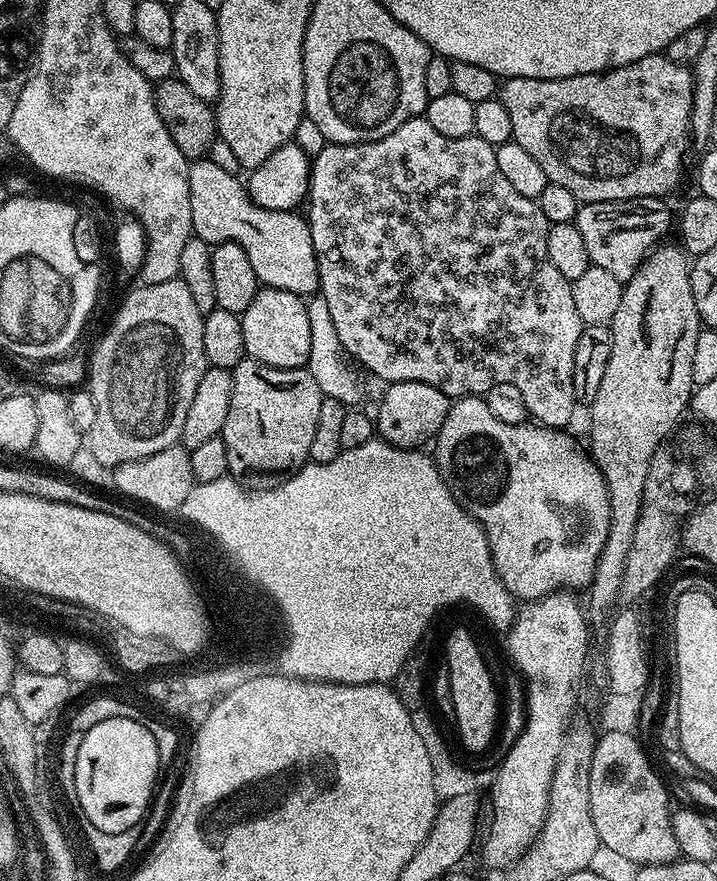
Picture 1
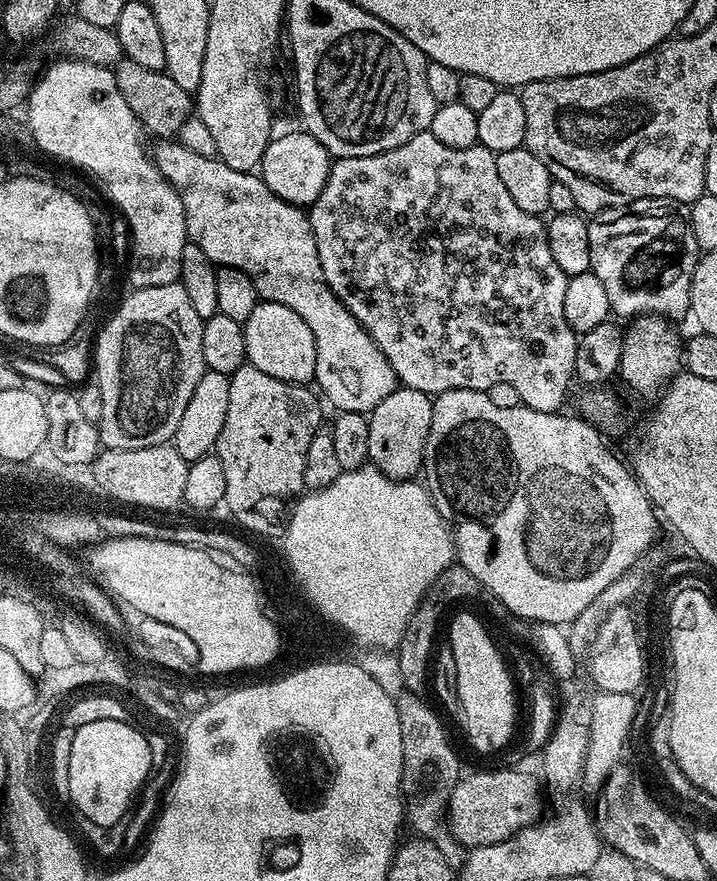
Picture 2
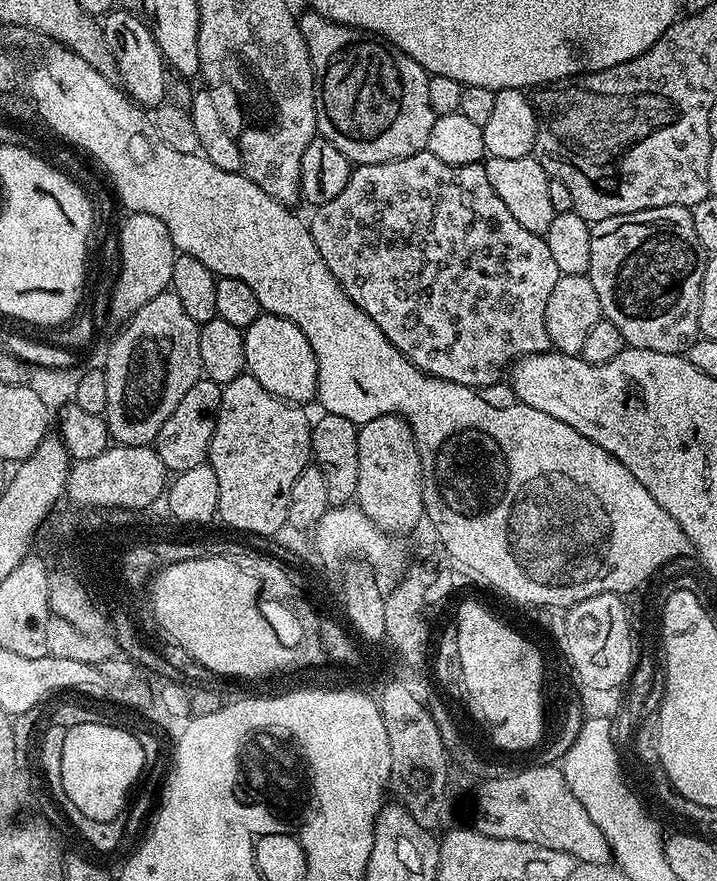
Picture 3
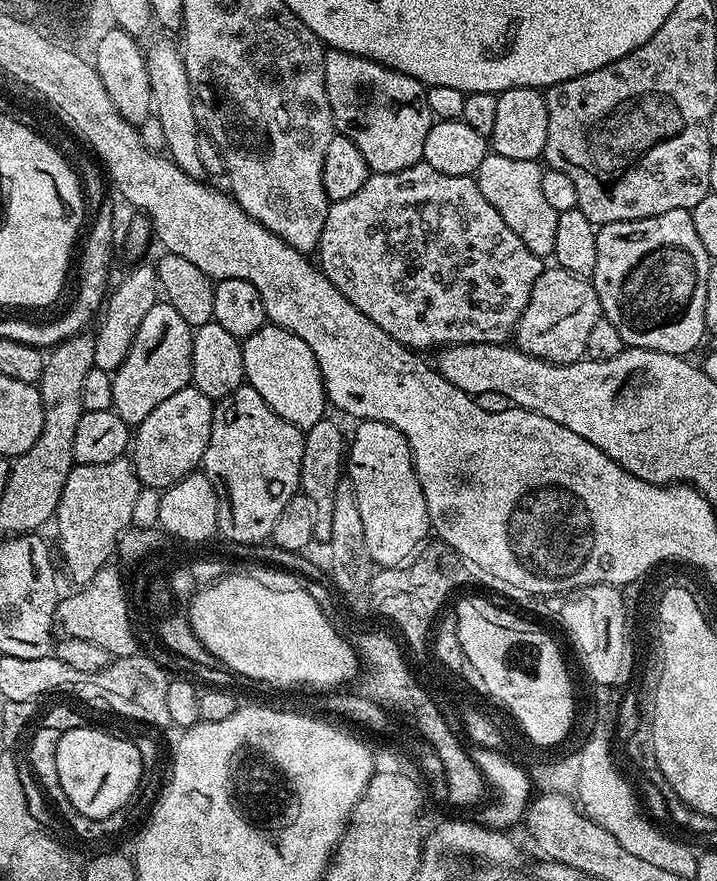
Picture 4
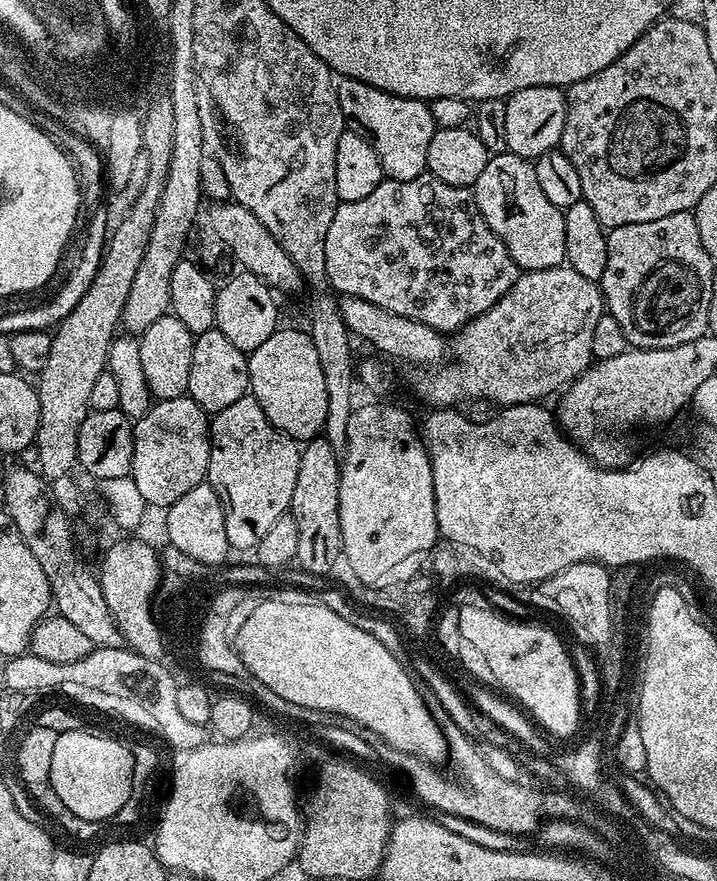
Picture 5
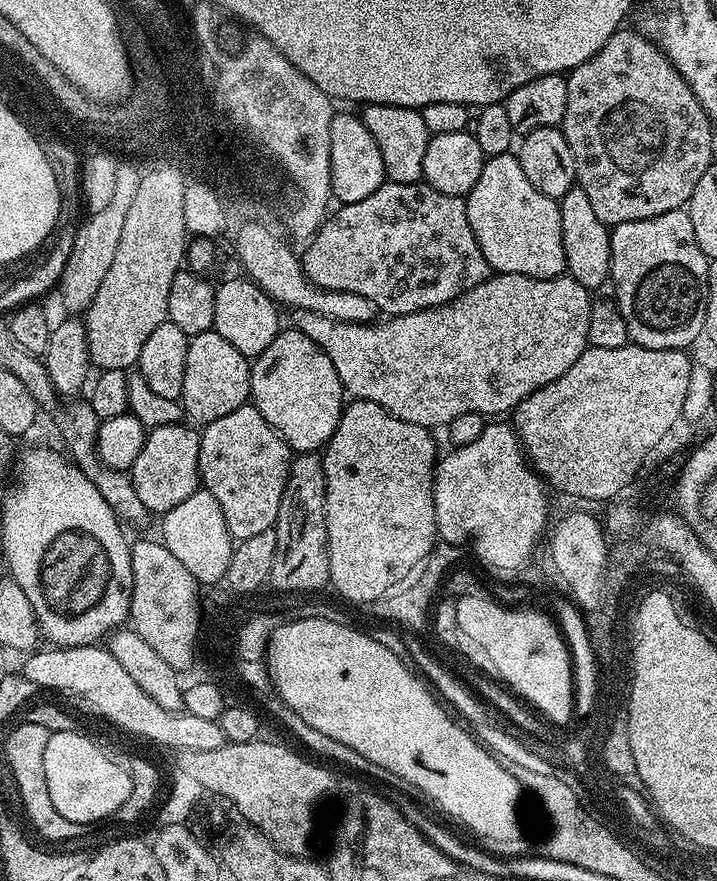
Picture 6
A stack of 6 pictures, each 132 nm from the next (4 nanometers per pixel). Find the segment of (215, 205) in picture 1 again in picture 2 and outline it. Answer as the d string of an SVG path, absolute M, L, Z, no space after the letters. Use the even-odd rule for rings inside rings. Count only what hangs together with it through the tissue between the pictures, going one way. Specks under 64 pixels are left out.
M168 138L161 139L157 144L160 145L154 148L154 159L158 170L182 198L189 241L197 244L213 264L242 270L242 274L254 282L254 290L260 300L290 306L290 310L294 310L294 314L300 315L302 322L310 326L310 334L314 334L316 343L314 384L325 401L328 399L340 412L371 413L372 408L386 398L386 394L398 387L398 381L390 362L386 362L386 354L378 350L374 338L370 338L358 318L354 318L354 314L350 314L350 310L346 310L344 303L330 290L322 274L322 262L318 258L318 246L314 242L308 212L299 204L278 198L278 194L274 194L274 190L270 190L270 186L266 186L256 172L230 170L230 166L216 156L194 154L194 150L186 150L186 146Z

